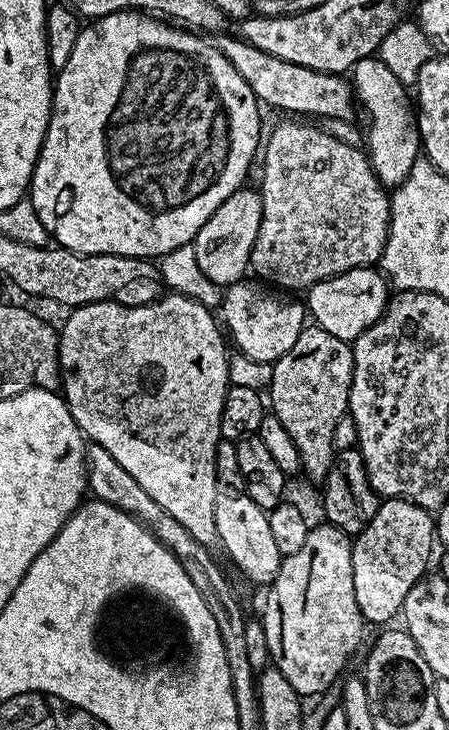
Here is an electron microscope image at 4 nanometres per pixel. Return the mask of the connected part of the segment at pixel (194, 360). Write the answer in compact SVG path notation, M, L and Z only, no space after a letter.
M164 294L164 295L161 295L161 297L160 297L160 299L158 299L158 300L155 300L155 301L154 301L154 303L152 303L152 304L143 304L143 305L142 305L142 306L126 306L126 305L125 305L125 304L120 304L120 303L118 303L118 301L116 301L116 300L103 300L103 301L102 301L102 302L94 302L94 303L93 303L93 304L84 304L84 305L82 305L82 306L81 306L81 307L80 307L80 308L74 308L74 309L71 309L71 311L69 311L69 312L68 312L68 313L67 313L67 315L68 315L68 321L66 321L66 322L65 322L65 324L64 324L64 329L63 329L63 328L62 328L62 327L61 327L61 328L60 328L60 329L59 329L59 332L58 332L58 335L59 335L59 337L60 337L60 371L61 371L61 373L62 373L62 395L63 395L63 398L64 398L64 401L66 401L66 402L67 402L67 403L68 403L68 409L69 409L69 410L70 410L70 414L71 414L71 415L72 415L72 417L73 417L73 418L74 418L74 422L75 422L75 423L76 423L76 425L77 425L77 426L78 426L78 427L79 427L79 428L80 428L80 430L81 430L81 432L83 432L83 433L84 433L84 435L85 435L85 437L87 437L87 439L88 439L88 440L89 440L89 441L91 441L91 443L94 443L94 444L97 444L97 445L98 445L98 446L102 446L102 450L107 450L107 451L108 451L108 452L109 452L109 454L110 454L110 455L111 455L111 456L113 456L113 457L114 457L114 458L115 458L115 460L116 460L116 461L118 461L118 463L119 463L119 464L120 464L120 465L122 465L122 470L126 470L126 474L131 474L131 475L132 475L132 476L133 476L133 477L134 477L134 482L138 482L138 486L142 486L142 490L146 490L146 494L150 494L150 498L154 498L154 502L158 502L158 506L162 506L162 510L166 510L166 514L170 514L170 518L175 518L175 519L177 519L177 521L178 521L178 522L182 522L182 526L186 526L186 530L190 530L190 534L191 534L191 535L193 535L193 537L194 537L194 538L198 538L198 542L200 542L200 543L201 543L201 544L202 544L202 546L204 546L204 547L206 547L206 548L208 548L208 549L209 549L209 550L216 550L216 549L219 549L219 548L220 548L220 539L219 539L219 538L218 538L218 534L217 534L217 533L216 533L216 527L215 527L215 526L214 526L214 486L215 486L215 485L216 485L216 451L217 451L217 450L218 450L218 446L219 446L219 445L220 445L220 441L221 441L221 439L222 439L222 437L221 437L221 434L220 434L220 423L221 423L221 422L222 422L222 406L223 406L223 405L224 405L224 403L225 403L225 402L226 402L226 394L227 394L227 393L228 393L228 390L229 390L229 387L230 387L230 383L229 383L229 376L228 376L228 364L229 364L229 357L230 357L230 350L228 350L228 348L227 348L227 346L226 346L226 345L224 345L224 338L225 338L225 340L226 340L226 336L225 336L225 333L224 333L224 332L223 332L223 331L222 331L222 328L221 328L221 332L222 332L222 333L220 333L220 328L219 328L219 326L218 326L218 325L216 325L216 320L215 320L215 318L214 318L214 317L212 317L212 316L215 316L215 315L214 315L214 312L213 312L213 309L211 309L211 308L207 308L207 307L206 307L206 306L202 306L202 302L198 302L198 301L195 301L195 300L194 300L194 298L190 298L190 297L188 297L188 296L184 296L184 295L177 295L177 294Z

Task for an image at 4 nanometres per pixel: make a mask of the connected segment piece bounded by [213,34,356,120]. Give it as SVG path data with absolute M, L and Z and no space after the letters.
M220 34L213 39L213 44L222 55L231 62L238 74L254 91L256 99L263 105L284 110L294 116L306 118L330 118L348 120L356 111L356 99L351 83L339 73L310 70L309 67L297 66L284 59L274 58L257 47L250 46L244 40Z

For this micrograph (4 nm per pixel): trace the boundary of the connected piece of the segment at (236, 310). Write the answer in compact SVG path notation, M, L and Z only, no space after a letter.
M242 278L225 289L224 302L220 312L221 315L222 313L224 314L224 318L228 322L229 329L227 328L227 331L230 336L232 334L238 346L236 348L239 350L239 353L245 354L249 359L254 361L273 364L297 342L298 334L306 326L306 308L299 299L296 301L288 297L291 295L282 292L272 291L272 293L264 289L267 287L263 283L255 279L252 279L253 281L248 279Z

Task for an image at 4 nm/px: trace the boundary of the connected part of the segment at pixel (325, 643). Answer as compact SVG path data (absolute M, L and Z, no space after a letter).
M320 522L320 525L309 527L306 534L306 542L302 542L299 550L294 550L294 554L283 557L280 561L280 569L271 584L267 585L266 592L268 597L264 600L264 614L262 614L262 621L265 628L266 646L268 647L268 654L271 663L278 670L282 670L282 674L286 677L286 682L290 682L290 686L294 686L294 690L301 698L317 698L331 683L335 680L341 679L345 675L344 667L348 664L348 659L356 652L356 647L360 644L360 639L364 636L364 628L366 629L366 621L362 610L358 610L358 598L354 598L354 574L352 573L352 542L353 537L348 533L338 530L333 524L327 522Z

